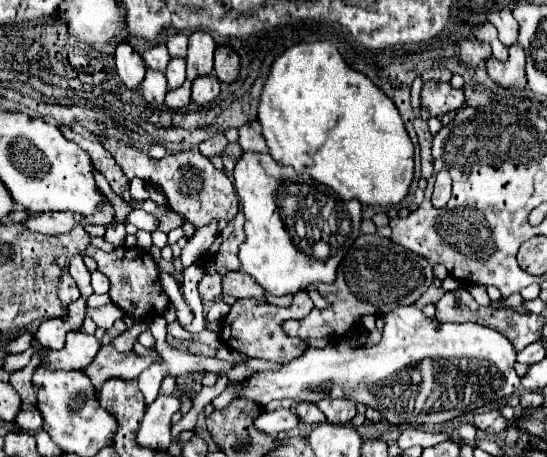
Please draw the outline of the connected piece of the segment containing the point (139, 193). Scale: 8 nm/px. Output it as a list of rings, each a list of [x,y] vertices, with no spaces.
[[[133,178],[130,181],[130,194],[134,200],[142,201],[149,199],[147,183],[140,178]]]

